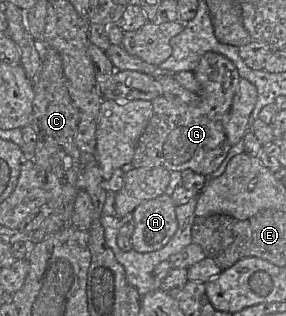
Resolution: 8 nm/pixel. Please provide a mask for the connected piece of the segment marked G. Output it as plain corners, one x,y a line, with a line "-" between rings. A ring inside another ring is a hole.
207,52
193,73
201,87
199,104
177,103
164,96
152,100
152,116
139,138
132,160
135,168
160,167
170,172
191,170
209,176
226,158
232,146
228,142
225,126
241,79
239,72
234,63
224,55

